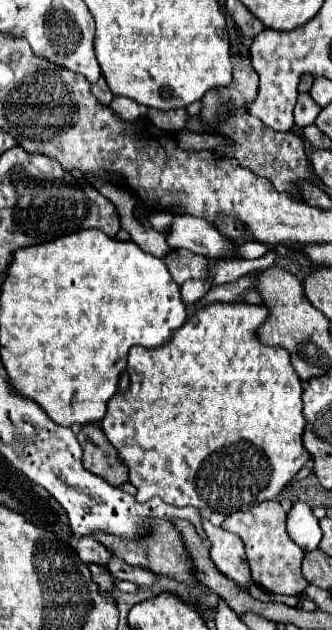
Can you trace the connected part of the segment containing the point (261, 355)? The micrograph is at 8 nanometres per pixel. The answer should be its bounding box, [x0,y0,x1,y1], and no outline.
[101,302,311,514]

